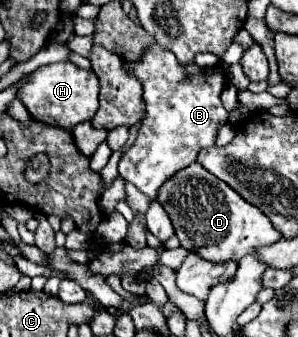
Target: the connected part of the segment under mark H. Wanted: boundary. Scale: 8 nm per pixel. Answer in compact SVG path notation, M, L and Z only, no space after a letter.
M60 61L42 65L32 75L28 75L28 81L18 87L16 97L24 103L24 107L36 121L70 131L74 125L90 121L94 117L94 113L98 111L98 91L98 77L92 71L84 71L70 61Z

